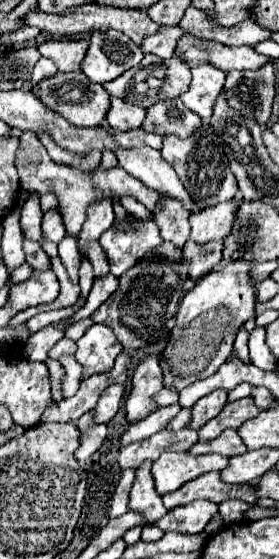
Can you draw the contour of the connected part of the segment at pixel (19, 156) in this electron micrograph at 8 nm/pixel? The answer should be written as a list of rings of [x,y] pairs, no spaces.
[[[24,132],[20,136],[20,146],[16,150],[16,170],[20,174],[20,186],[24,190],[30,192],[38,192],[38,194],[54,194],[60,202],[60,214],[62,214],[62,222],[66,228],[66,236],[76,238],[78,242],[78,234],[82,230],[82,224],[86,220],[86,208],[98,200],[98,196],[134,196],[138,198],[138,202],[142,202],[148,210],[156,210],[160,208],[160,196],[158,192],[154,192],[152,188],[146,188],[140,180],[134,180],[134,176],[130,176],[126,170],[122,168],[112,168],[112,170],[102,170],[98,168],[98,172],[94,172],[94,176],[82,176],[82,172],[74,172],[74,168],[66,168],[66,166],[58,166],[50,160],[46,148],[42,146],[42,142],[38,140],[38,136],[34,132]]]

